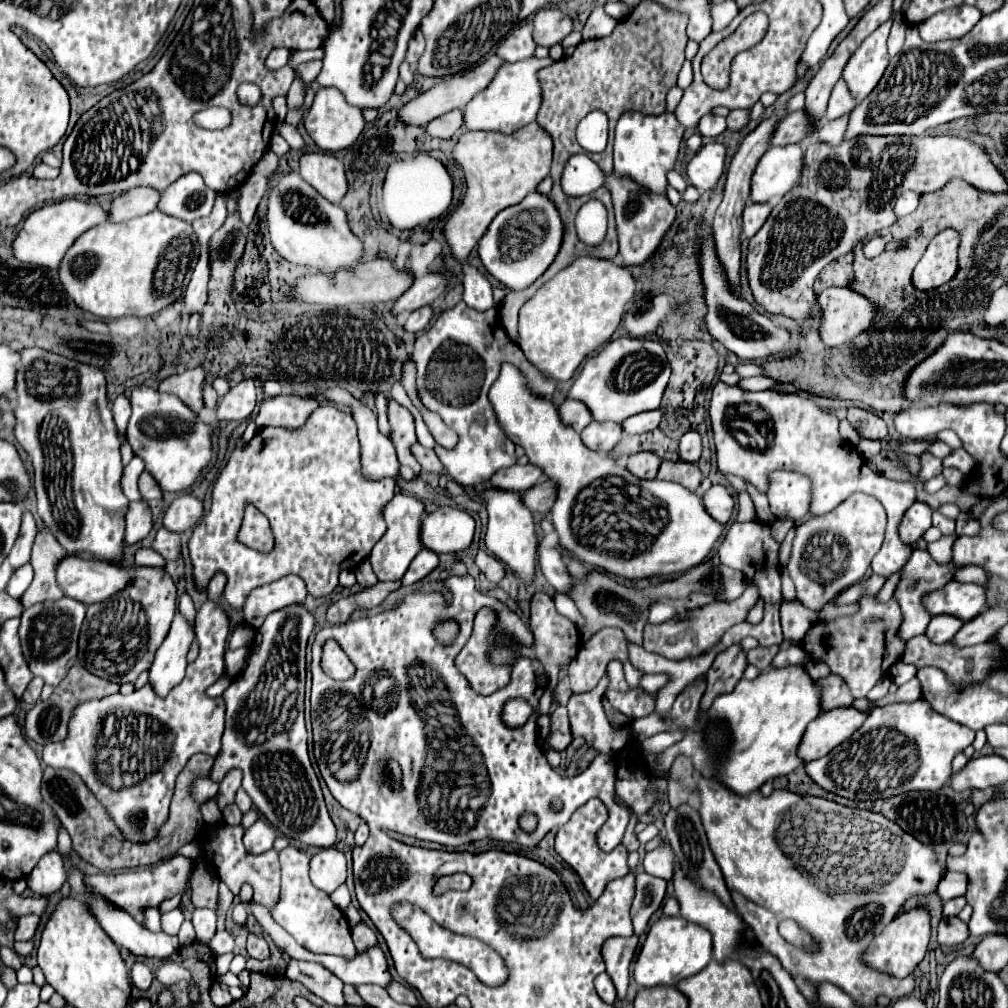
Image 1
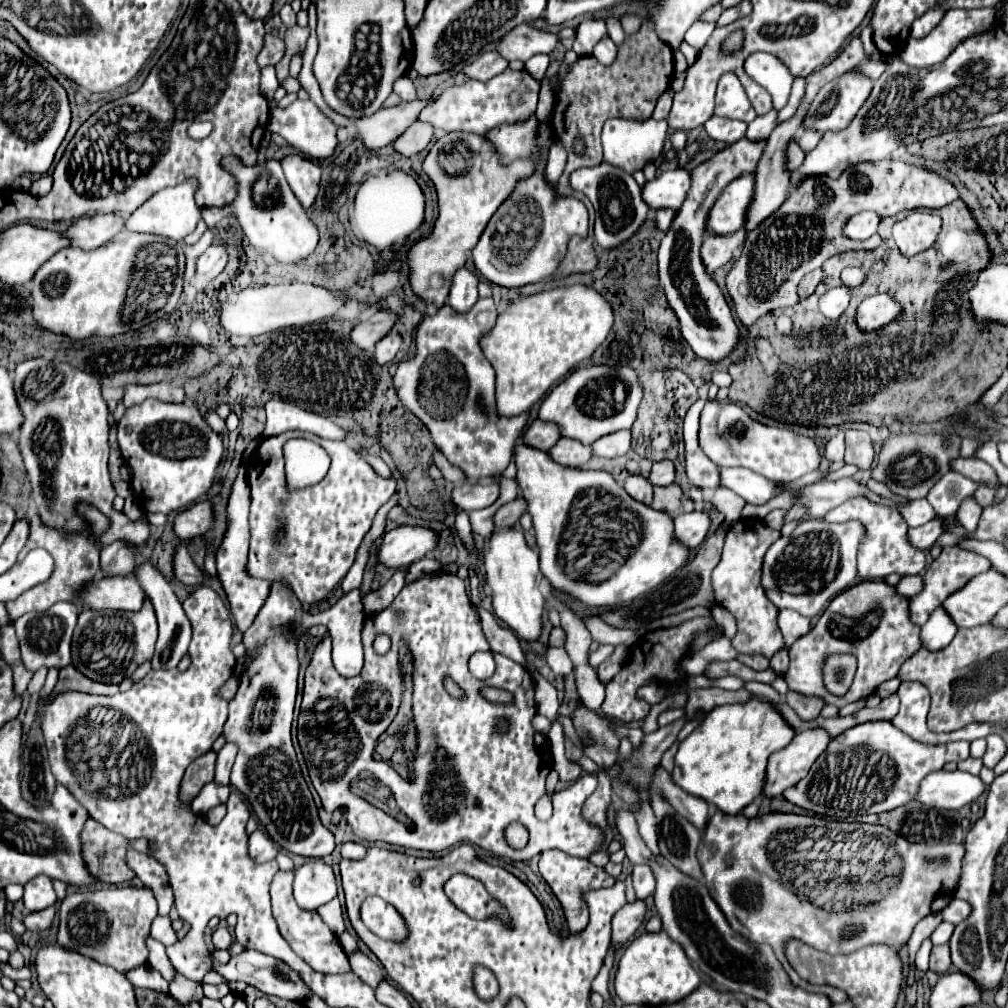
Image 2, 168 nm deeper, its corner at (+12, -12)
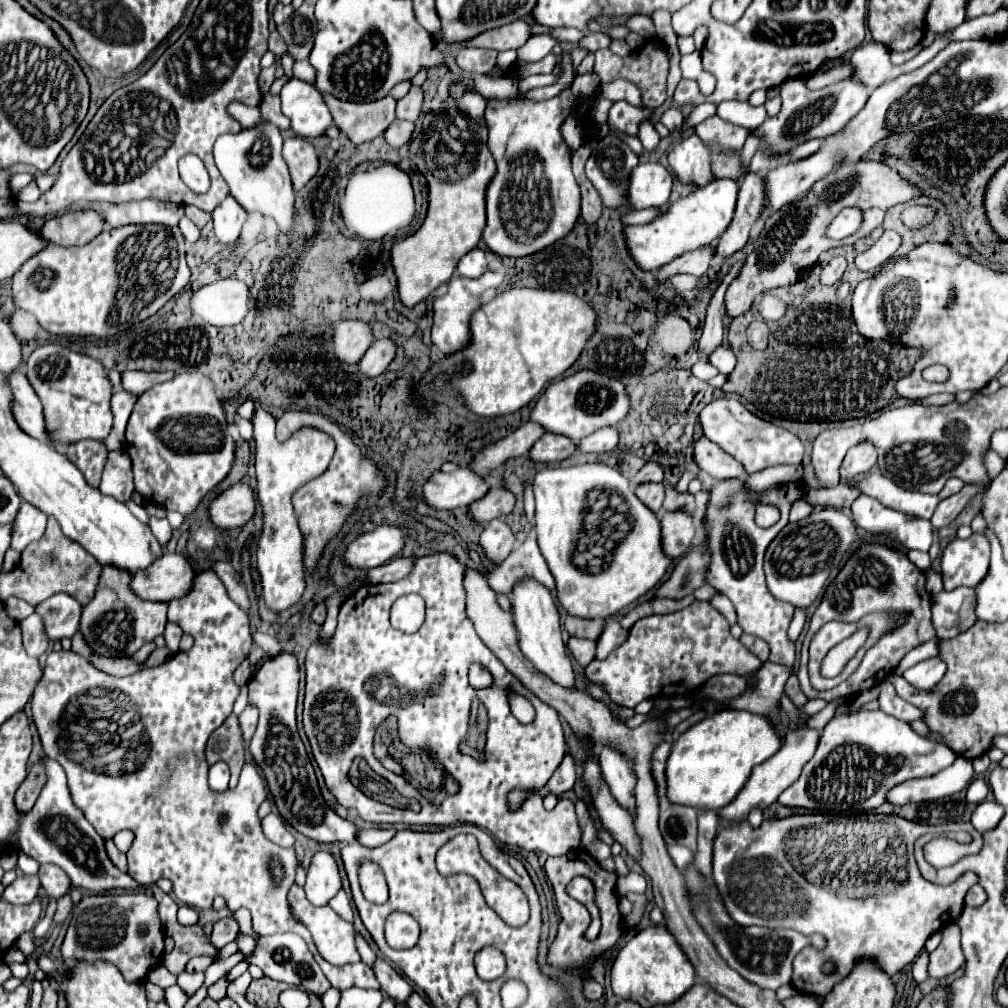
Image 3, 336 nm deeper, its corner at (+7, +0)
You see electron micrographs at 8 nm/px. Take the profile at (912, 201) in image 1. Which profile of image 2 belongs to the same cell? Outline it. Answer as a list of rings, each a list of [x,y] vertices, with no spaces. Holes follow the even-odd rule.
[[[874,211],[858,213],[858,217],[852,217],[852,221],[848,221],[848,225],[844,227],[844,233],[852,239],[868,239],[878,231],[880,223],[882,223],[882,217]]]

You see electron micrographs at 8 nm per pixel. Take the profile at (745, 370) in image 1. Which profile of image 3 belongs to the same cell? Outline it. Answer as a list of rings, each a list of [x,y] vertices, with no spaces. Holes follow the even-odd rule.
[[[721,343],[707,359],[709,359],[709,363],[711,363],[713,367],[717,367],[719,373],[723,373],[723,375],[729,375],[729,373],[735,369],[735,355],[733,355],[733,351],[729,349],[729,345],[725,345],[725,343]]]

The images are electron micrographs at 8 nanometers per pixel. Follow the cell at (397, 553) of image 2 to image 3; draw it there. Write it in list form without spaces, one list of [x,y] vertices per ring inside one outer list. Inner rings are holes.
[[[391,525],[375,527],[369,533],[351,541],[343,553],[343,567],[349,569],[373,569],[395,557],[405,543],[405,533]]]

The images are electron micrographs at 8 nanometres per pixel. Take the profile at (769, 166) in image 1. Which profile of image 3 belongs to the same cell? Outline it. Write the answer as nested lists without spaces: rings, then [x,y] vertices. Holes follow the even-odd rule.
[[[717,179],[709,183],[703,189],[697,189],[695,193],[681,197],[669,205],[667,211],[663,211],[657,219],[645,225],[633,225],[625,227],[625,247],[631,255],[631,259],[637,263],[641,271],[657,273],[663,265],[673,261],[675,257],[681,257],[687,251],[697,251],[701,247],[709,247],[715,239],[719,239],[725,229],[729,227],[735,211],[737,201],[737,187],[739,183],[735,179]]]

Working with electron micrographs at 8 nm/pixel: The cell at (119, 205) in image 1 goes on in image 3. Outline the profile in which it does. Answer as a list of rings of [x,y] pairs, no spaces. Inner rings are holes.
[[[69,211],[59,217],[51,217],[35,233],[61,247],[81,247],[89,243],[93,235],[101,233],[103,225],[105,221],[101,221],[101,215],[95,211]]]

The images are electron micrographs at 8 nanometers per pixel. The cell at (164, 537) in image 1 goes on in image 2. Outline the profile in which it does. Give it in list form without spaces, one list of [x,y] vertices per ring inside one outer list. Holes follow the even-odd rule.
[[[178,543],[174,549],[172,569],[174,569],[174,579],[180,581],[182,585],[198,585],[204,581],[204,573],[194,565],[184,543]]]

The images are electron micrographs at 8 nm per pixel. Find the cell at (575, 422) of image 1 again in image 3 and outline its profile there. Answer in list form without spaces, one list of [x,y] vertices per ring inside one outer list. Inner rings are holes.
[[[531,421],[525,423],[523,427],[519,427],[517,431],[509,433],[507,437],[499,439],[497,443],[487,445],[485,449],[481,449],[469,463],[469,467],[483,479],[489,477],[491,471],[503,467],[509,459],[515,459],[519,455],[529,453],[529,449],[533,447],[533,441],[537,441],[545,431],[541,429],[541,425],[533,425]]]

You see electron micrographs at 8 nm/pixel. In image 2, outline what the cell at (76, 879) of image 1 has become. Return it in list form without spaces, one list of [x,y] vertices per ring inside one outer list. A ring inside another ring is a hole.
[[[140,965],[140,967],[128,969],[128,971],[124,973],[124,977],[126,977],[134,987],[168,993],[168,981],[166,981],[156,969],[148,967],[148,965]]]

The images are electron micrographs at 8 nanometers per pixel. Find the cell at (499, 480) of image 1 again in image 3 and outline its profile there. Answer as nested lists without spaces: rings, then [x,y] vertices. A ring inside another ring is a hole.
[[[467,467],[453,473],[437,471],[423,485],[423,501],[435,509],[455,509],[471,505],[487,491],[489,485]]]

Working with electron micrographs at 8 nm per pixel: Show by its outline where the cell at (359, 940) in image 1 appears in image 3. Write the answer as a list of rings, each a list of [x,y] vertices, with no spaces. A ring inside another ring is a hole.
[[[377,959],[373,971],[375,971],[375,977],[377,977],[379,985],[381,985],[381,991],[387,993],[397,1003],[405,1005],[407,999],[413,993],[413,987],[385,959]]]

